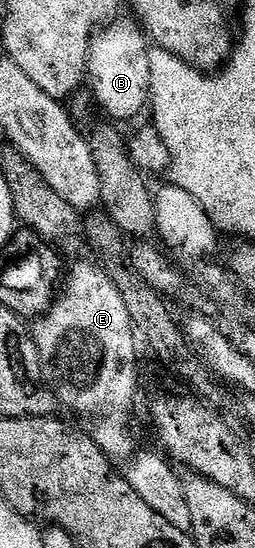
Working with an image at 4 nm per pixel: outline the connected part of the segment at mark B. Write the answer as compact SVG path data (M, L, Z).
M118 20L92 32L86 50L85 83L98 105L110 120L127 121L146 110L149 101L150 60L152 46L144 32Z

